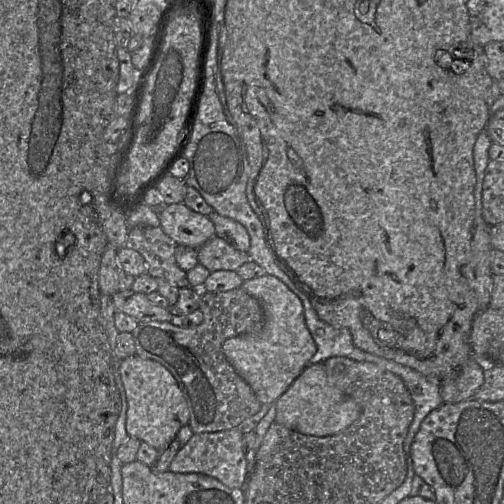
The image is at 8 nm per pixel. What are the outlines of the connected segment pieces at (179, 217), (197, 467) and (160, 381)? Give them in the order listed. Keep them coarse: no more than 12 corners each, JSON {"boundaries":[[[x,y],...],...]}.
{"boundaries":[[[184,203],[163,205],[160,227],[197,250],[216,236],[212,221]],[[195,433],[169,471],[214,477],[230,489],[248,480],[243,433]],[[119,362],[128,435],[162,451],[189,424],[159,362]]]}

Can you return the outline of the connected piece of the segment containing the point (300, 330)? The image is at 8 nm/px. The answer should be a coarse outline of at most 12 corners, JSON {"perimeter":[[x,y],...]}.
{"perimeter":[[265,274],[241,288],[258,300],[258,331],[223,353],[270,405],[317,351],[302,301]]}

